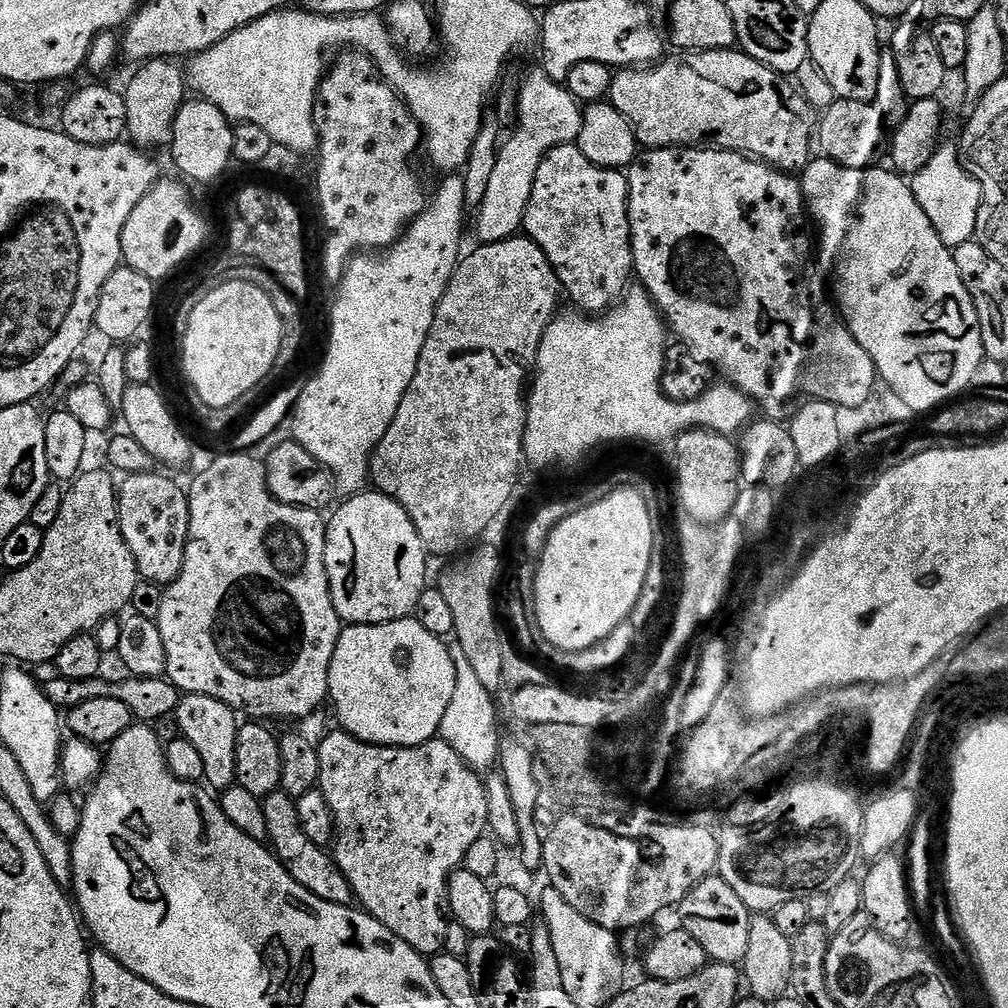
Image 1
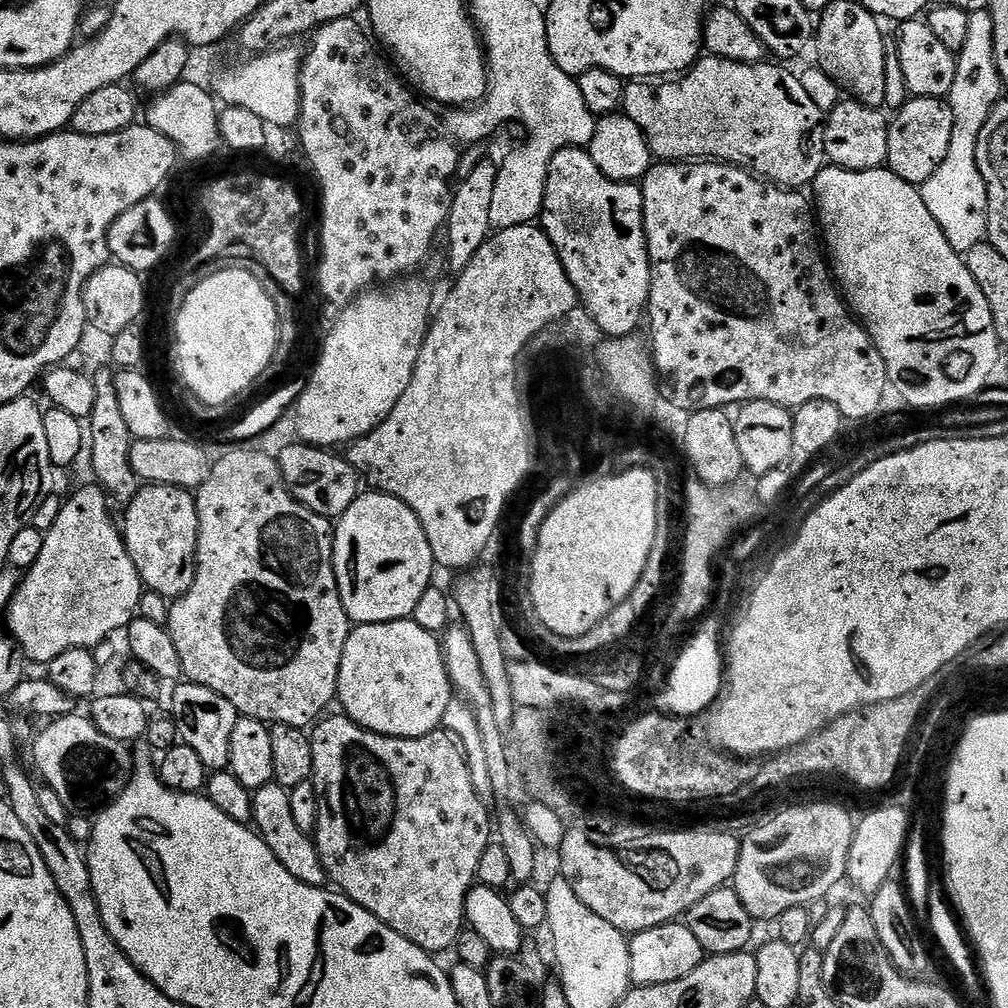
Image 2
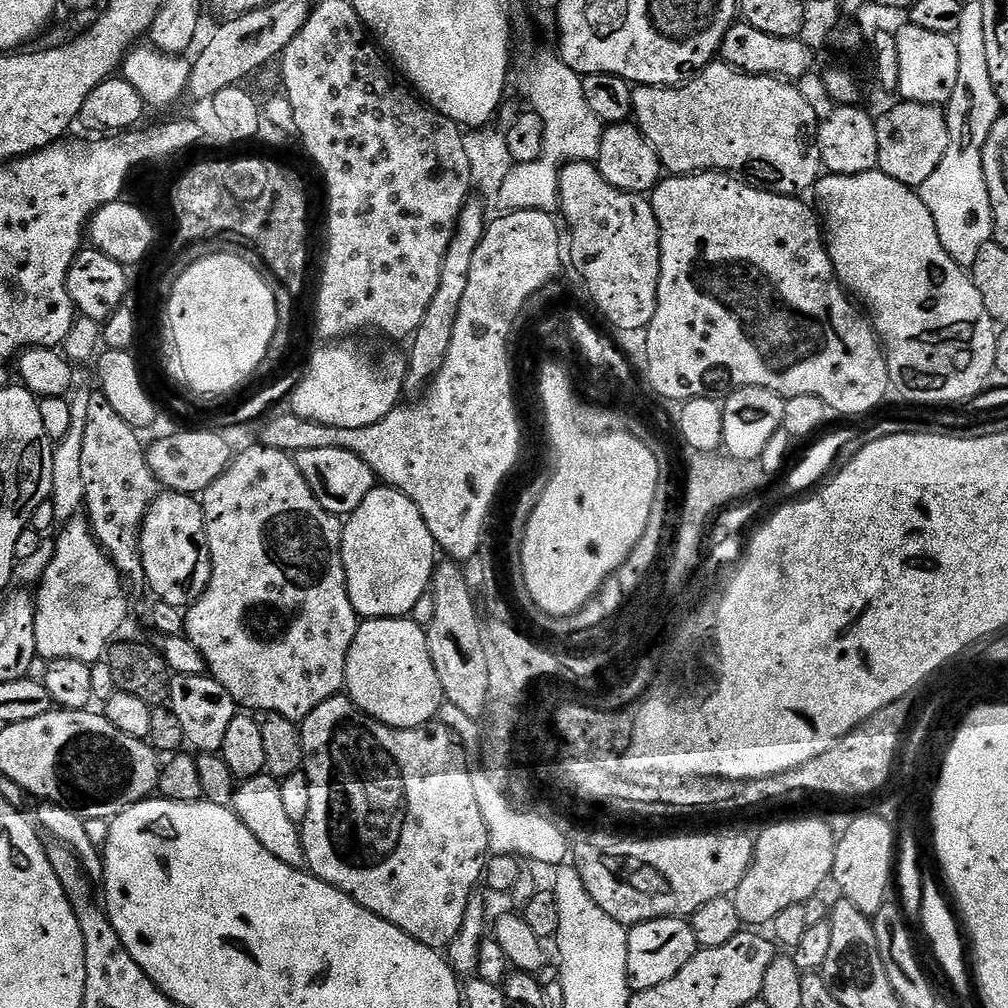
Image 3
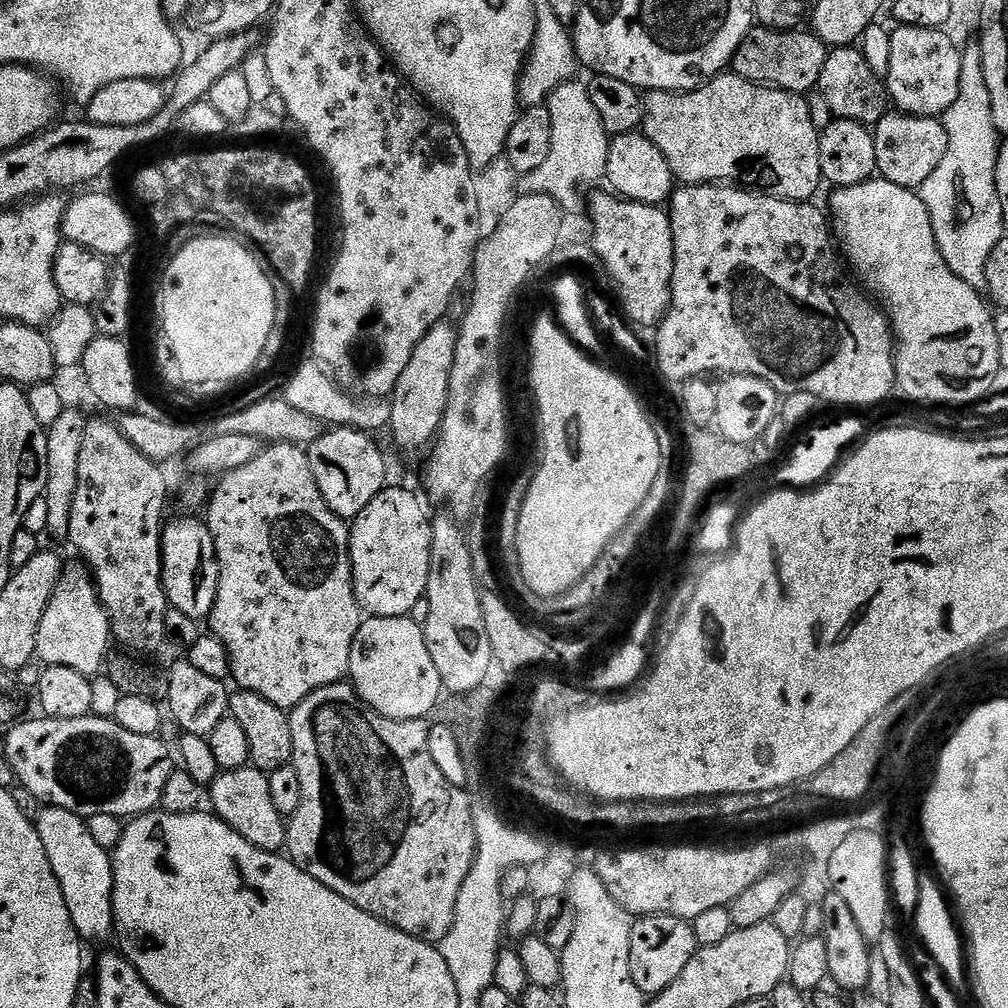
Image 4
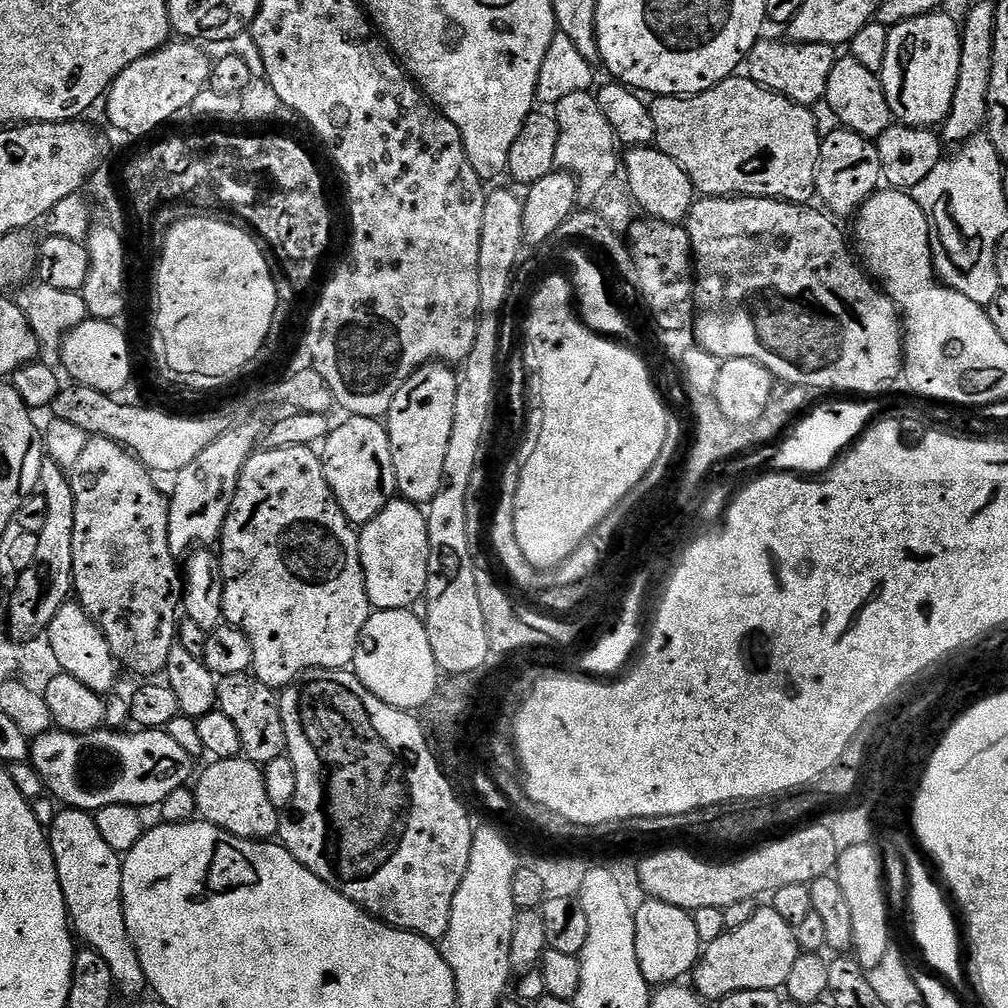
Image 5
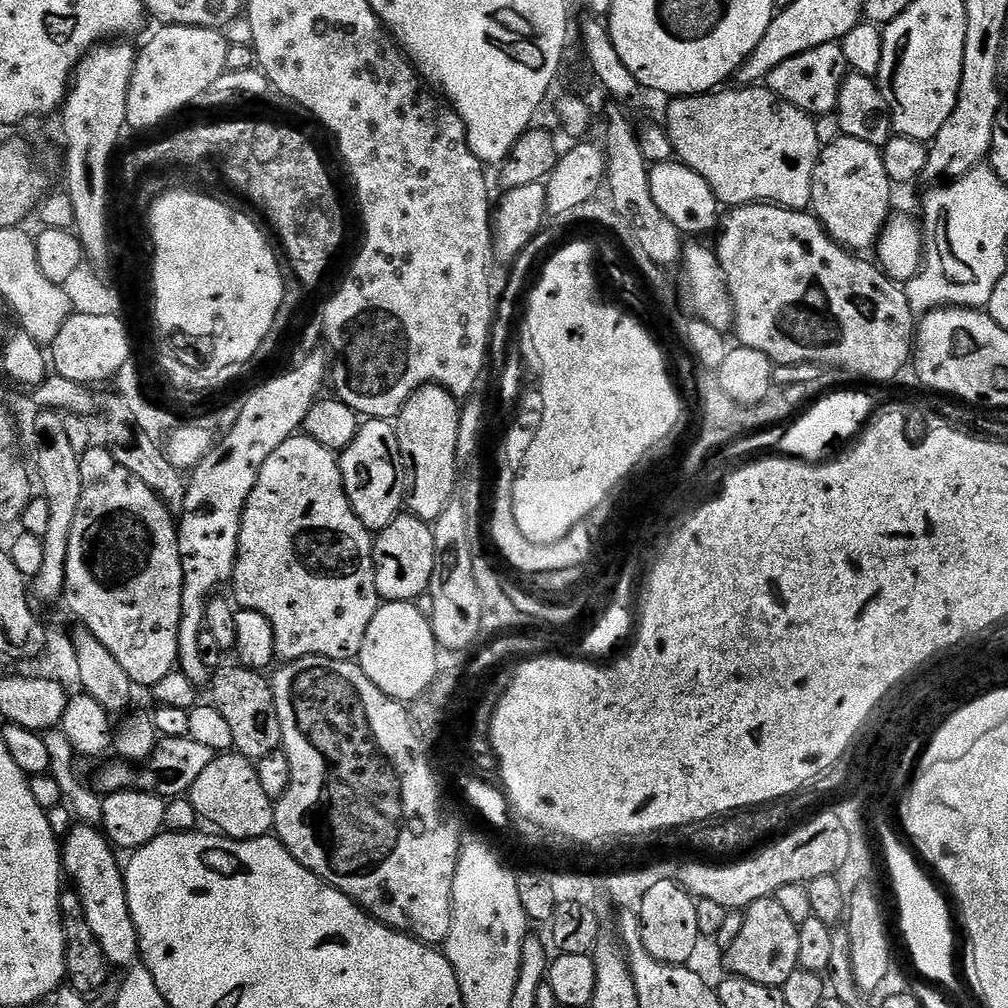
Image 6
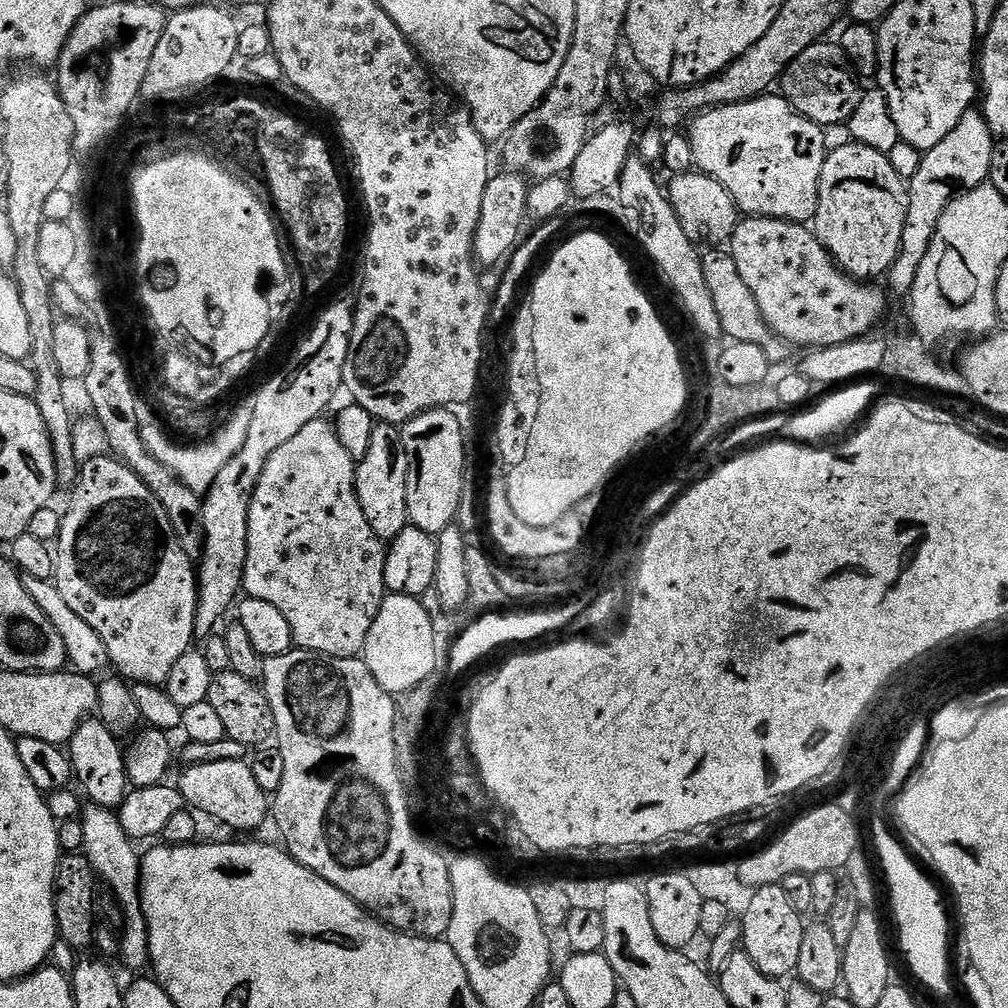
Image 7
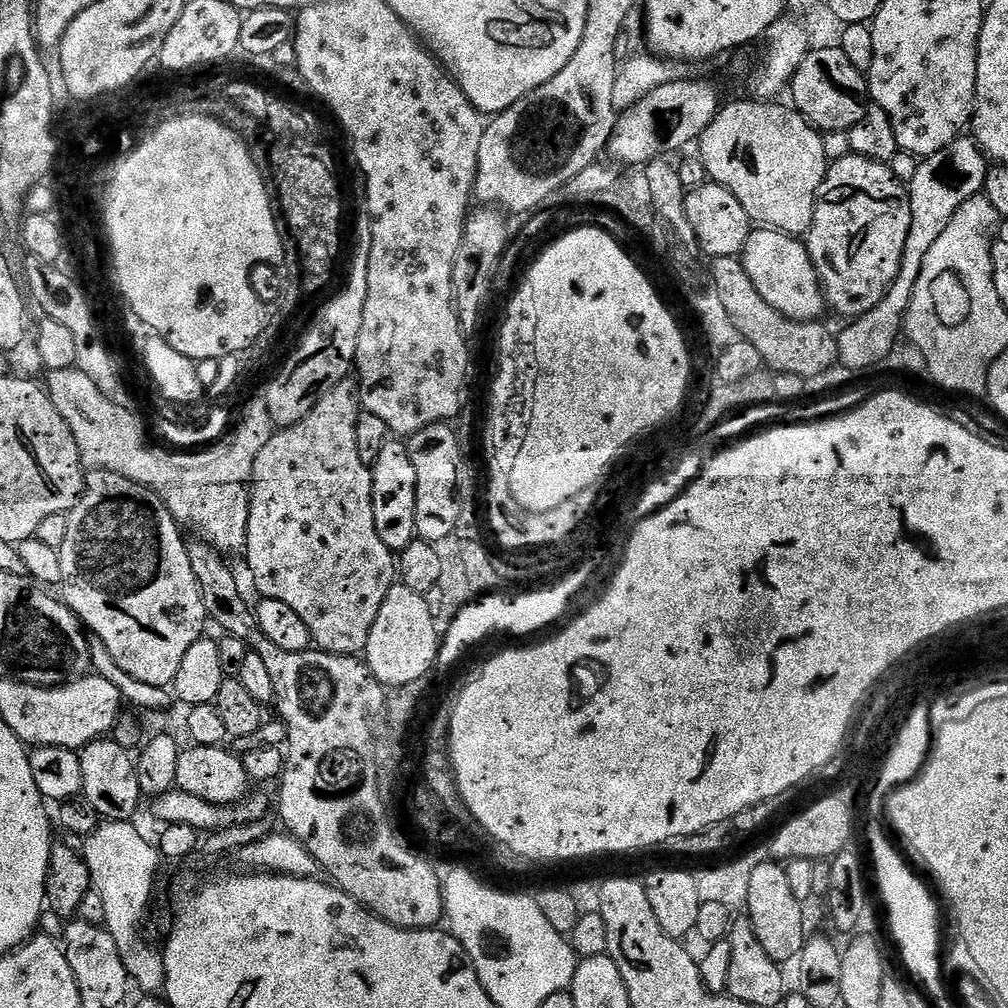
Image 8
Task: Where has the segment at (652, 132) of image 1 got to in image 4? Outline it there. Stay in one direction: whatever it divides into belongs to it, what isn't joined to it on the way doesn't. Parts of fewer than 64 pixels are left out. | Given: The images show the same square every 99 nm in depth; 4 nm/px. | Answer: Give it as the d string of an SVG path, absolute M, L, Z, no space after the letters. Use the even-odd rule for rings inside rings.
M721 74L693 92L653 92L644 96L644 135L662 150L673 177L681 185L727 182L745 190L776 196L779 200L808 202L822 185L820 175L820 133L810 118L810 106L803 95L751 84L735 74Z

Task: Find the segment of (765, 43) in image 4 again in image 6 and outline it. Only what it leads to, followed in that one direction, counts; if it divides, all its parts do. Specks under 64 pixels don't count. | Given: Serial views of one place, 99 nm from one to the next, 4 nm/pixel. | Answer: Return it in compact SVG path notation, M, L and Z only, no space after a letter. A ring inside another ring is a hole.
M839 43L827 44L818 46L814 50L806 50L806 54L786 58L786 62L774 66L774 70L770 70L768 75L766 86L778 98L790 102L798 110L817 118L837 111L839 92L849 73L846 54L842 54Z

